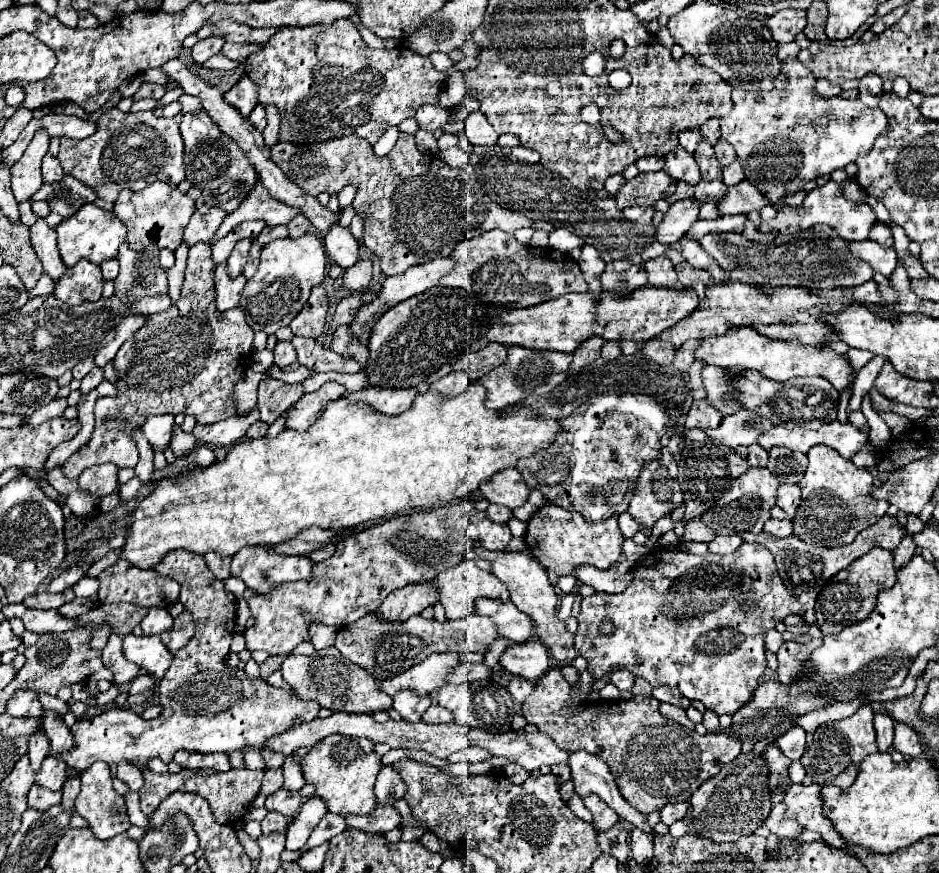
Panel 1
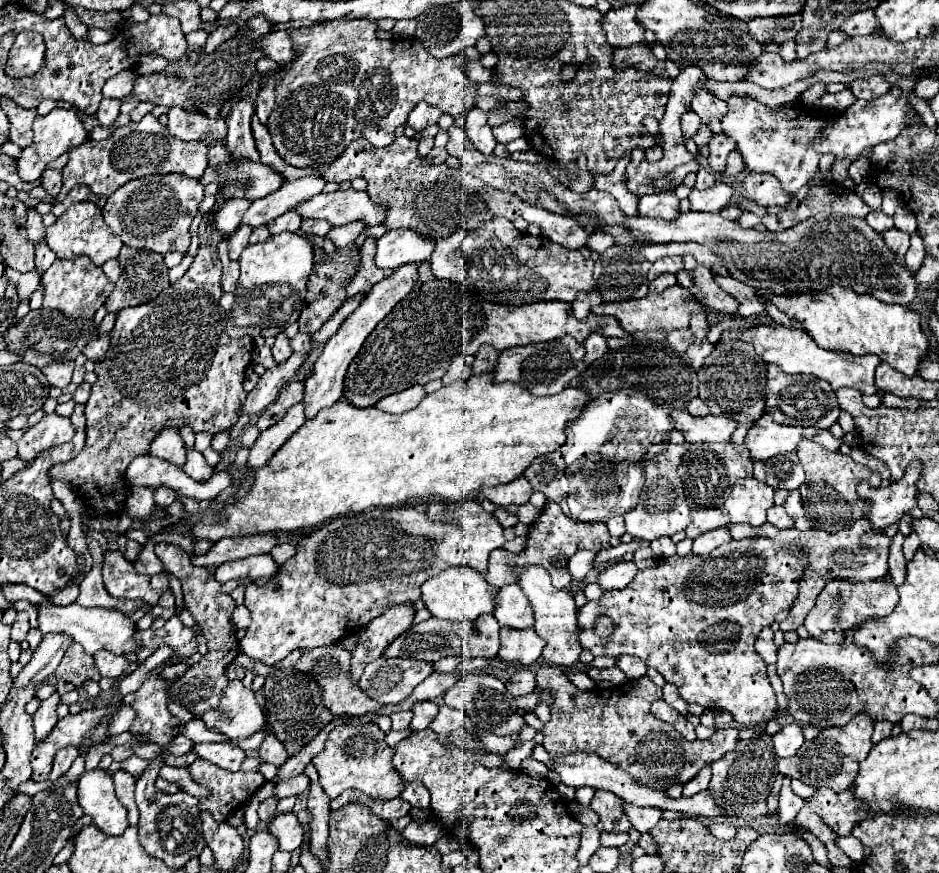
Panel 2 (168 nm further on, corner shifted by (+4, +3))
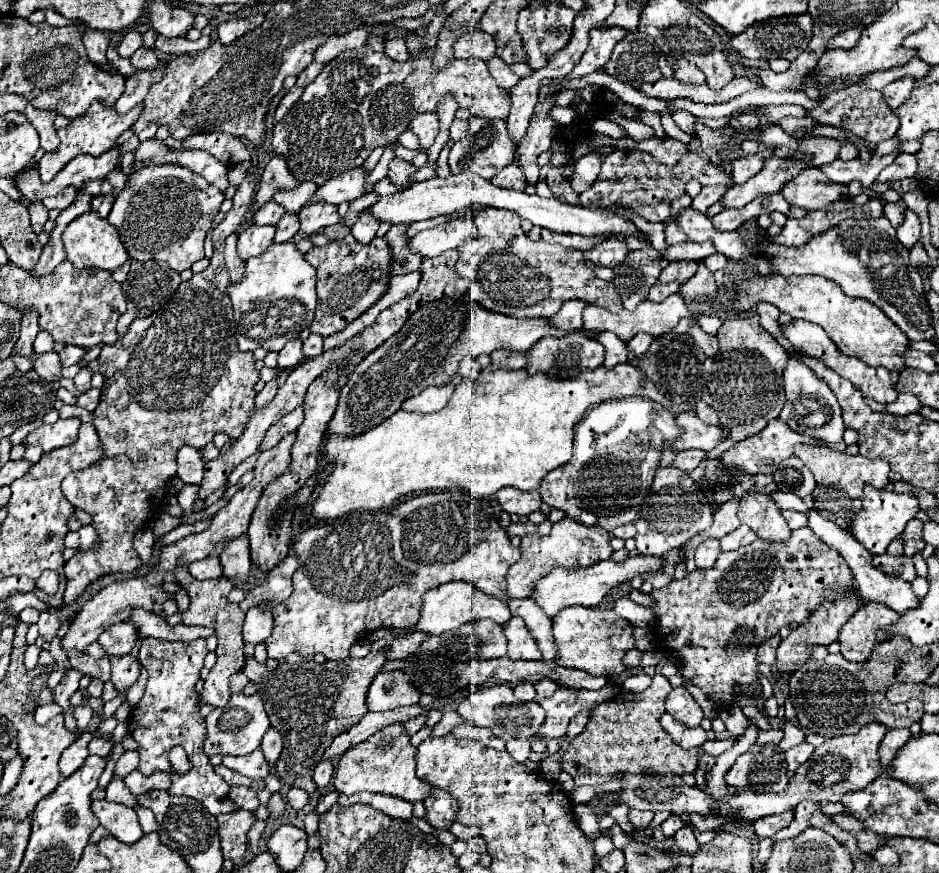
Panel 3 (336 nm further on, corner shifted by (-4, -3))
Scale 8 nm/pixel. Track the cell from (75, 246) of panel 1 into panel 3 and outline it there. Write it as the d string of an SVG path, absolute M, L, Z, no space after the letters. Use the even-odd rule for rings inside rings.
M88 212L88 214L82 214L76 220L72 220L68 224L68 228L64 230L62 240L64 240L64 248L68 252L68 260L76 268L102 268L102 270L114 272L128 260L128 252L126 252L124 244L120 242L118 230L106 218L100 218L96 212Z

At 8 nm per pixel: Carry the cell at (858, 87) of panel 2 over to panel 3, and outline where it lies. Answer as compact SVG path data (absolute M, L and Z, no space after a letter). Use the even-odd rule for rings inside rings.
M904 78L904 80L896 80L892 84L888 84L882 92L884 98L888 100L888 104L892 104L892 108L898 108L900 104L904 104L910 98L910 92L914 88L916 80L914 78Z

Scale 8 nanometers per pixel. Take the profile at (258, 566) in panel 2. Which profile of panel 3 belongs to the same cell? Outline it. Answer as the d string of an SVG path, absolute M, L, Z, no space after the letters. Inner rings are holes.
M242 534L230 542L224 544L224 550L220 552L220 564L222 564L222 574L230 580L246 582L252 572L252 560L250 560L250 548L248 548L248 536Z

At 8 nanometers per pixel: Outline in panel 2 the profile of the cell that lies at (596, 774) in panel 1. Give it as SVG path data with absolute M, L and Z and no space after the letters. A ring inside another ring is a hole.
M622 802L622 808L624 808L624 814L628 816L628 820L632 822L632 826L644 834L644 832L650 832L652 826L658 824L660 820L660 810L656 808L650 808L650 806L634 806L630 802Z

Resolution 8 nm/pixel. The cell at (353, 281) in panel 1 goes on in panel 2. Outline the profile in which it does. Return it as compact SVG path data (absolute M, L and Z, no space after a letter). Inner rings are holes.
M390 230L376 242L376 266L378 268L398 268L408 262L424 262L430 258L434 242L430 238L420 238L414 230Z

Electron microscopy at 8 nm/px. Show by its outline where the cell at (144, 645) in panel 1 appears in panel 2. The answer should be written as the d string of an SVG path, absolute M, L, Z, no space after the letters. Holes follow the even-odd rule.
M78 604L68 606L40 606L38 608L38 630L42 634L62 632L72 636L74 642L82 644L88 654L98 650L108 650L112 654L138 654L138 642L134 640L134 624L126 618L126 614L112 608L82 608Z

